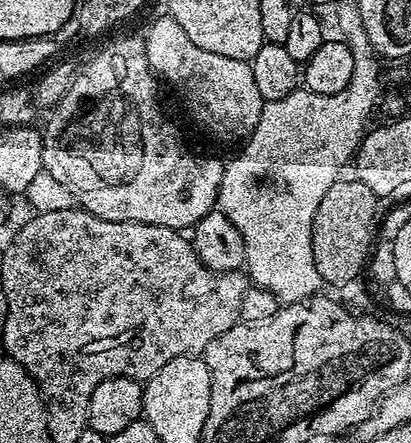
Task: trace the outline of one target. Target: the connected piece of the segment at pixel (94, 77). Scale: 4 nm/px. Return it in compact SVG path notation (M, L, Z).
M138 35L112 40L97 56L77 71L70 90L51 109L48 125L42 128L43 171L54 174L84 211L103 220L142 222L177 230L191 229L217 207L225 161L212 156L195 156L180 132L164 117L160 105L161 81L152 71L144 41Z

